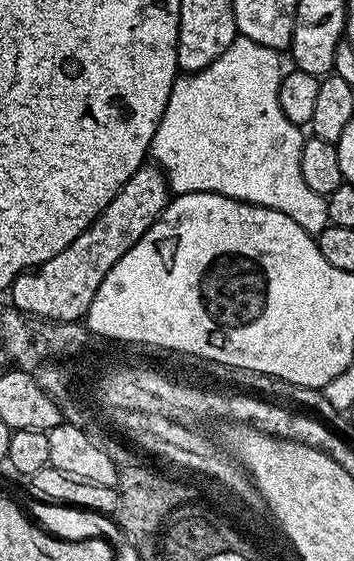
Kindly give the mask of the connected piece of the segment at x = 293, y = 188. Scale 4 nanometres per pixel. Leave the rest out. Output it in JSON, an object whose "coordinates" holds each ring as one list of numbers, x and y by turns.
{"coordinates":[[239,36,232,42,232,46,228,46,228,50,224,50,224,54,220,54,220,58,216,58,216,62,212,62,204,70,179,75,172,86,168,106,160,118,160,126,156,126,156,134,150,143,149,155,152,157,153,163,165,174,171,193,211,192,233,200,246,200,250,204,262,204,266,208,280,210,280,214,288,214,288,218,292,218,292,222,296,222,296,226,303,228,309,236,317,238,320,230,324,230,331,224,328,218,328,206,326,197,316,194,316,190,311,190,308,182,304,182,304,174,300,174,300,154,302,153,304,133,299,125,288,122,288,118,284,118,284,110,280,110,280,82,284,75,284,67,282,68,282,60,278,56,281,55,275,49,260,46,260,42,252,42,247,36]]}

